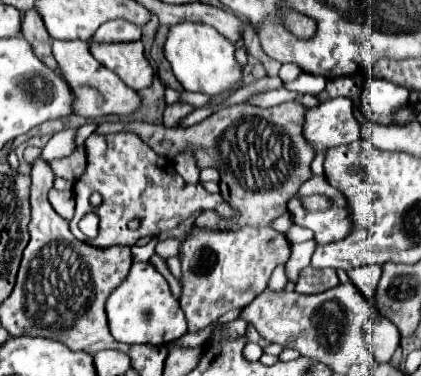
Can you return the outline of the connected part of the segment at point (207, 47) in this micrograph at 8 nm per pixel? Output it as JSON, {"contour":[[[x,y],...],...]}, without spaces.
{"contour":[[[176,24],[170,28],[164,44],[164,56],[168,58],[174,76],[188,92],[202,92],[218,96],[234,90],[242,82],[242,66],[236,60],[234,44],[218,30],[206,24]]]}

